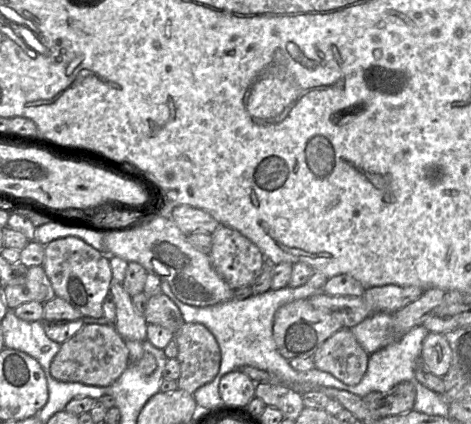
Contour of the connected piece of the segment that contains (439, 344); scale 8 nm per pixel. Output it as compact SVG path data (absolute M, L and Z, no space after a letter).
M429 332L422 342L421 358L432 374L443 377L452 360L452 350L445 335Z

